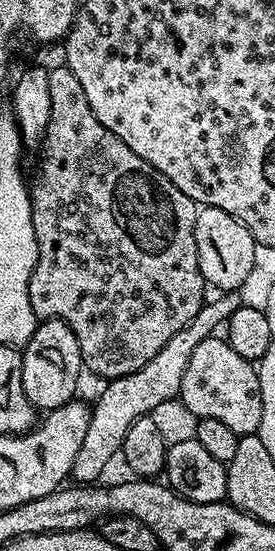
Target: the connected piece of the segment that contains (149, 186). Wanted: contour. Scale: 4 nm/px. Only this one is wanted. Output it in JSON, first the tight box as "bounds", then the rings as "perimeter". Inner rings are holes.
{"bounds":[28,66,208,381],"perimeter":[[[65,66],[59,68],[51,67],[48,71],[48,91],[52,98],[52,114],[48,118],[46,133],[40,145],[42,161],[38,164],[38,181],[33,181],[30,188],[30,205],[32,206],[32,230],[36,230],[36,246],[38,247],[38,257],[36,266],[32,270],[32,278],[28,282],[28,298],[32,310],[38,315],[39,321],[43,320],[63,320],[76,334],[76,342],[80,342],[80,354],[82,355],[83,369],[95,372],[106,381],[118,379],[124,375],[130,375],[134,371],[140,370],[142,366],[150,362],[152,358],[159,354],[174,334],[188,326],[198,311],[201,310],[205,292],[208,292],[208,285],[202,279],[200,262],[196,254],[196,218],[198,217],[199,205],[188,198],[160,170],[156,170],[136,150],[128,150],[96,114],[92,114],[92,106],[88,106],[88,97],[84,94],[84,89],[72,74],[72,70]]]}

